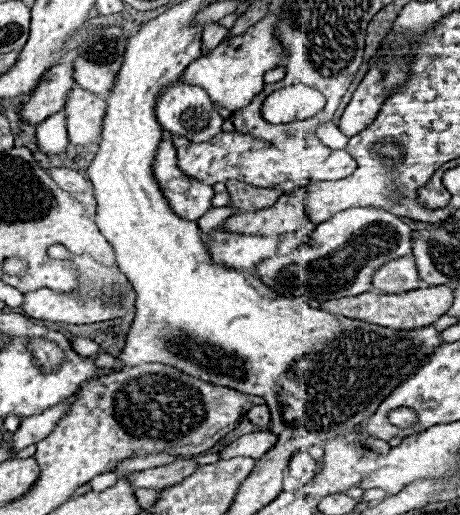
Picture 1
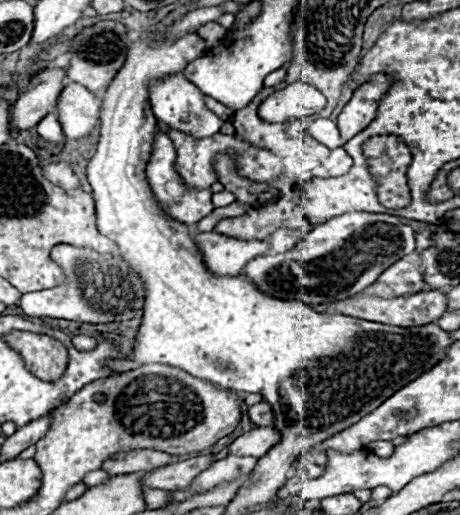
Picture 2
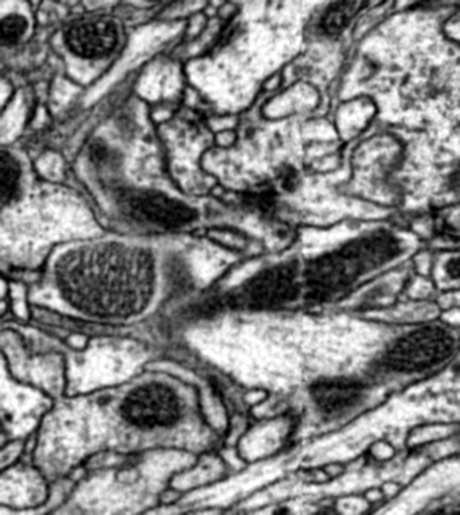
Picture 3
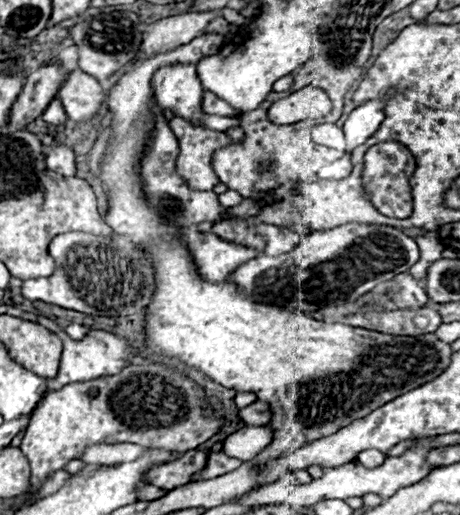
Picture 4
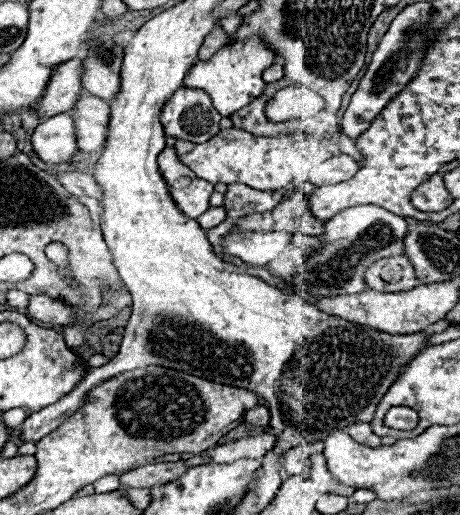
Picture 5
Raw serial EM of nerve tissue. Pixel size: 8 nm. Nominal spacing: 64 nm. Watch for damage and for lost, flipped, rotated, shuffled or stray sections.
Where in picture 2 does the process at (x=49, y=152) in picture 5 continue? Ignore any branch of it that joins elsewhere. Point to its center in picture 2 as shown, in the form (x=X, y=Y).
(x=50, y=128)

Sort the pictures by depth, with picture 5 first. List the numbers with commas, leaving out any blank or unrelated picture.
5, 1, 2, 4, 3

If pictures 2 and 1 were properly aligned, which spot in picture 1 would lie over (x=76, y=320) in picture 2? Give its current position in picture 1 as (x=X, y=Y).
(x=76, y=320)

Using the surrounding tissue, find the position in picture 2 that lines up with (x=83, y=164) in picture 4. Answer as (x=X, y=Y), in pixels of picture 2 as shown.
(x=78, y=173)

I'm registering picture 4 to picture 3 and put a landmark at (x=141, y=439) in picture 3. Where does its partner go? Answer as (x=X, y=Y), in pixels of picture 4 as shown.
(x=130, y=433)

